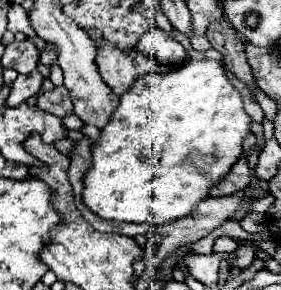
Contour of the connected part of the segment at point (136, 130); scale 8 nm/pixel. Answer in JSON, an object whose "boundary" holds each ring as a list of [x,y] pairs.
{"boundary":[[[191,60],[187,64],[183,64],[181,68],[169,72],[169,74],[147,74],[135,80],[135,84],[121,94],[119,106],[115,108],[115,112],[111,114],[109,122],[105,128],[101,128],[101,136],[93,142],[91,146],[91,166],[83,178],[83,192],[81,192],[81,200],[83,204],[95,212],[97,216],[105,218],[105,220],[117,220],[117,222],[145,222],[149,226],[159,226],[159,224],[167,224],[173,220],[179,220],[183,216],[189,214],[189,210],[193,210],[193,206],[199,204],[199,200],[207,198],[209,188],[213,188],[229,170],[231,166],[239,160],[243,148],[243,140],[245,136],[251,132],[249,130],[251,118],[245,114],[243,110],[243,100],[239,96],[239,92],[231,86],[231,82],[225,76],[225,70],[221,68],[221,64],[217,60]]]}

